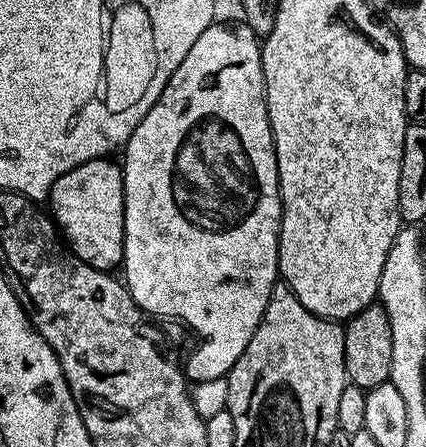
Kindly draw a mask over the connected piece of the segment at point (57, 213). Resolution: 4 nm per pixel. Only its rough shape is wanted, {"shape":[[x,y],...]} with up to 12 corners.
{"shape":[[124,171],[62,175],[51,216],[90,267],[124,264]]}

